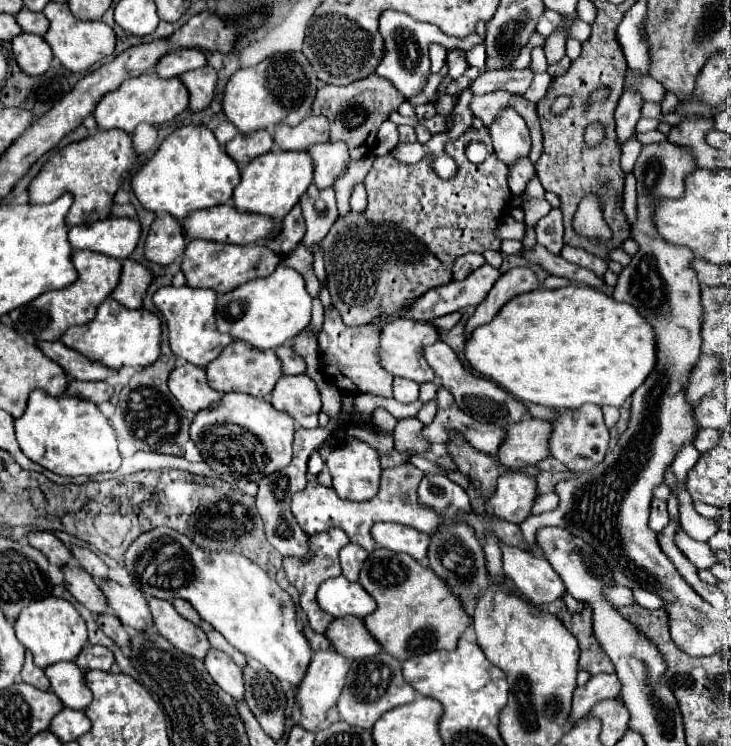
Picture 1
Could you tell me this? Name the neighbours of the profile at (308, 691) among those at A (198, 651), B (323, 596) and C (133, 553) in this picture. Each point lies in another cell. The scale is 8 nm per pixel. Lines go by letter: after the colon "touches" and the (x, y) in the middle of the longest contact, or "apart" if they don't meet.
A: apart
B: apart
C: touches (305, 672)

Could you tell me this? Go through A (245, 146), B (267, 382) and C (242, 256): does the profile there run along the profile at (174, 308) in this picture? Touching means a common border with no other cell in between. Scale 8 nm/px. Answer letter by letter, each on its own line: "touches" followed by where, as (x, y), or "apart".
A: apart
B: touches (220, 353)
C: touches (203, 288)

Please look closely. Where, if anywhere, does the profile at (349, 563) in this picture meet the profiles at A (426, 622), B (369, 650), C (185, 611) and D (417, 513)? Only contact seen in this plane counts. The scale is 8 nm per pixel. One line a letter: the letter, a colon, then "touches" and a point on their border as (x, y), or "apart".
A: touches (361, 566)
B: apart
C: apart
D: touches (359, 546)

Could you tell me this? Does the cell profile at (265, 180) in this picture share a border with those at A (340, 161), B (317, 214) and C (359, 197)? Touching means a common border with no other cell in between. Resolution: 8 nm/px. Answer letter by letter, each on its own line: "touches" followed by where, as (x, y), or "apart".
A: touches (311, 165)
B: touches (302, 193)
C: apart

